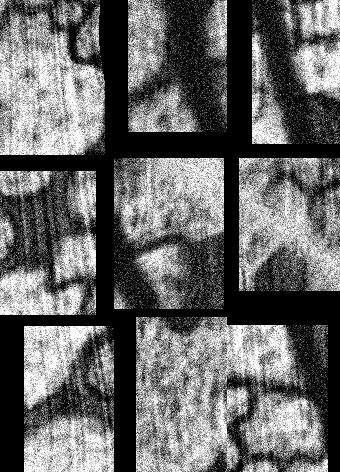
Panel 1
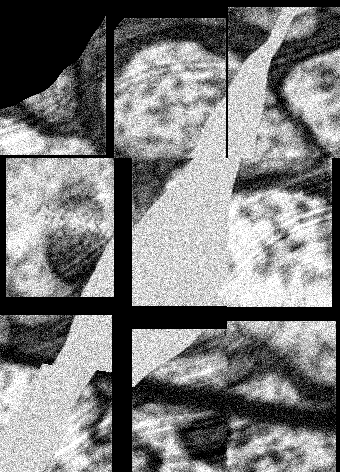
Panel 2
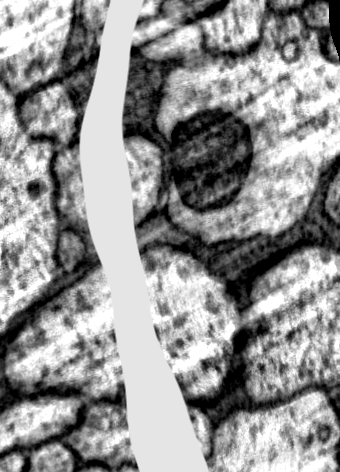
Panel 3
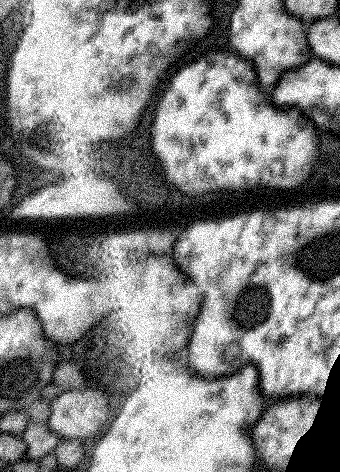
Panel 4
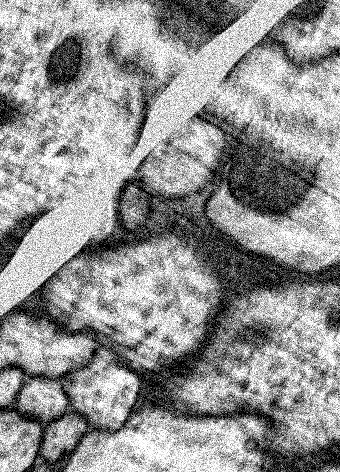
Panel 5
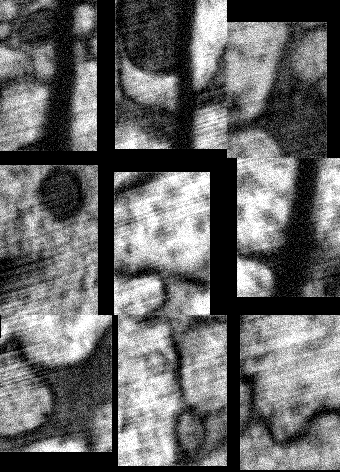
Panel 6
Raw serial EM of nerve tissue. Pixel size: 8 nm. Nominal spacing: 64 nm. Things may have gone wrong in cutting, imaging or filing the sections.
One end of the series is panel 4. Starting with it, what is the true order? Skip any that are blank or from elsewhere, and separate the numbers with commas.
4, 5, 6, 1, 3, 2

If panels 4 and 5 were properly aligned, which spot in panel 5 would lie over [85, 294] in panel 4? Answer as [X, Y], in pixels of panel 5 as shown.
[247, 94]

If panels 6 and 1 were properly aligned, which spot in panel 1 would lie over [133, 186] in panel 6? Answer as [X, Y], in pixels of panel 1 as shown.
[142, 98]

